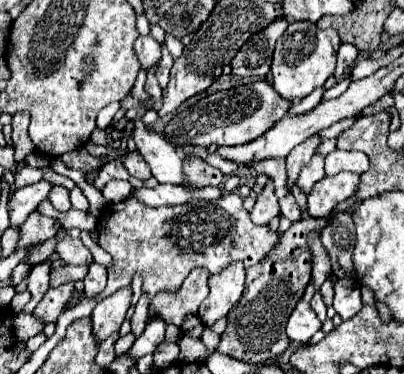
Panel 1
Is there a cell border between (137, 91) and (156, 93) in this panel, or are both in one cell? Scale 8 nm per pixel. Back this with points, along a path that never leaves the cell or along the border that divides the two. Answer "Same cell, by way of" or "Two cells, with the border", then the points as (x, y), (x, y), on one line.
Two cells, with the border (146, 71), (147, 79), (144, 86), (144, 90), (150, 95), (150, 98)

